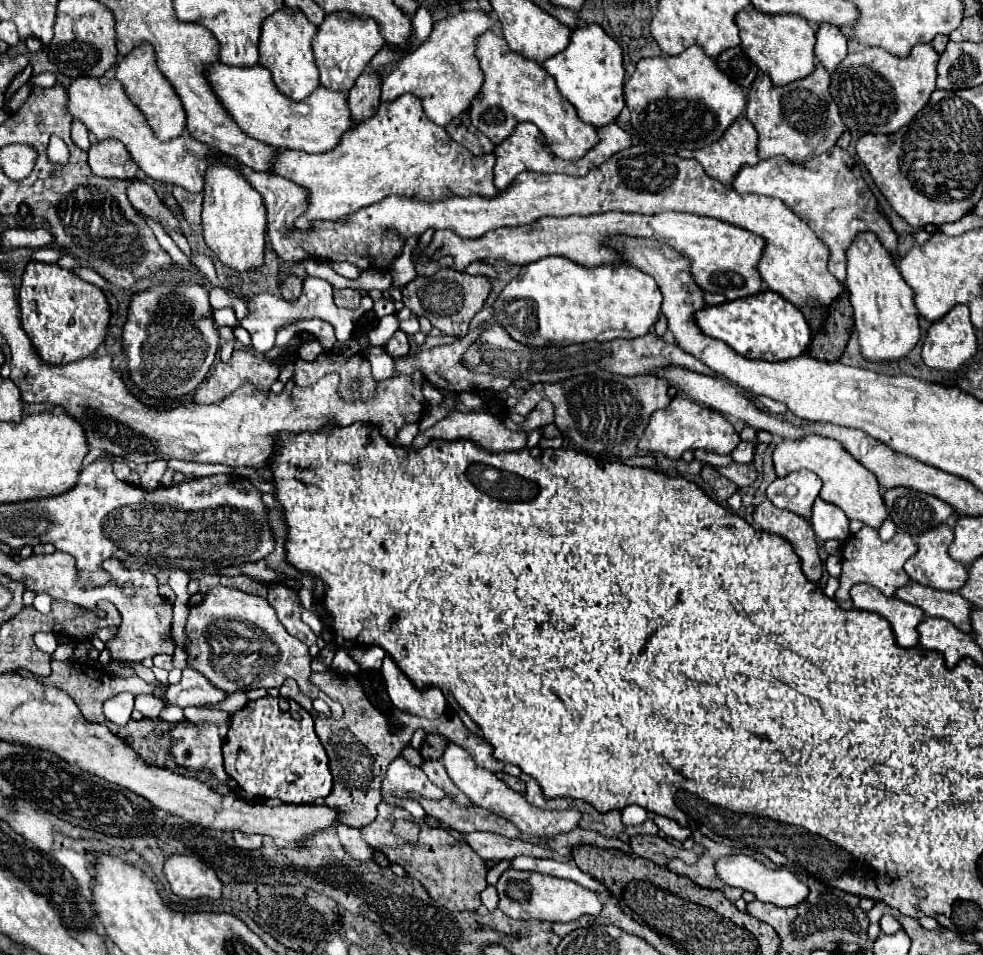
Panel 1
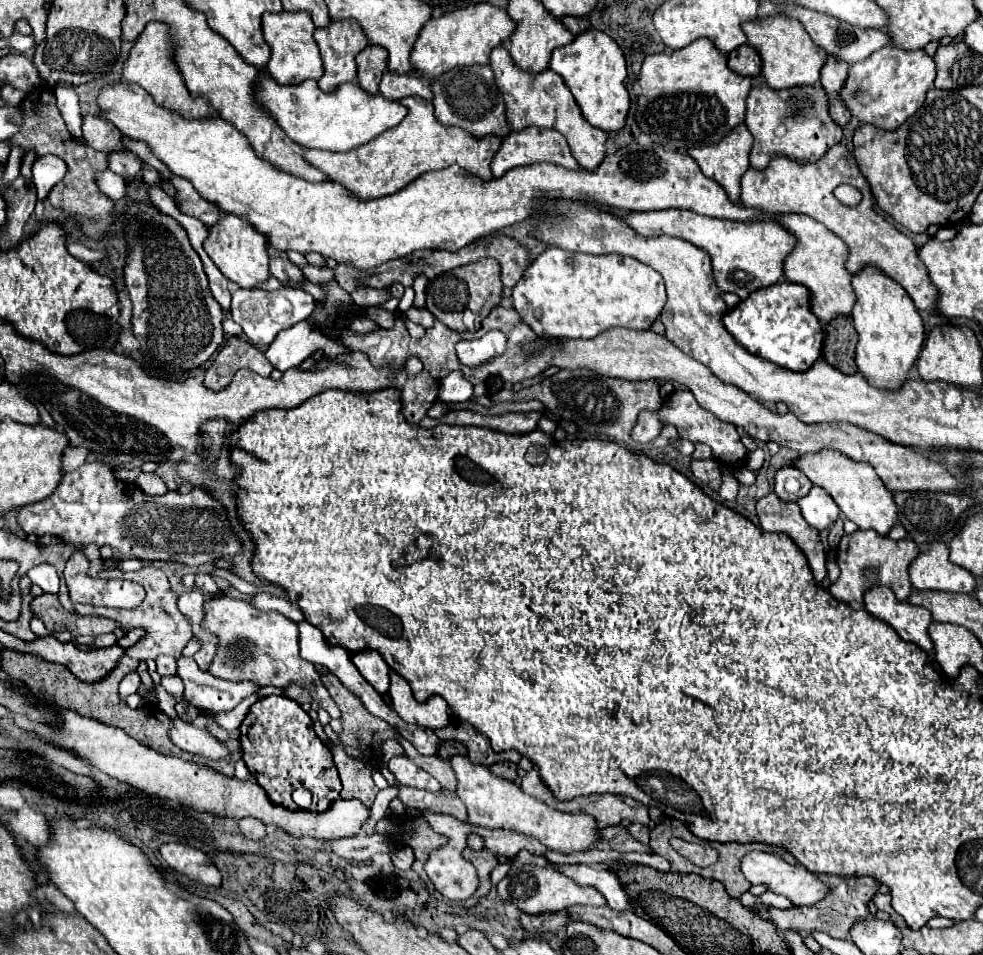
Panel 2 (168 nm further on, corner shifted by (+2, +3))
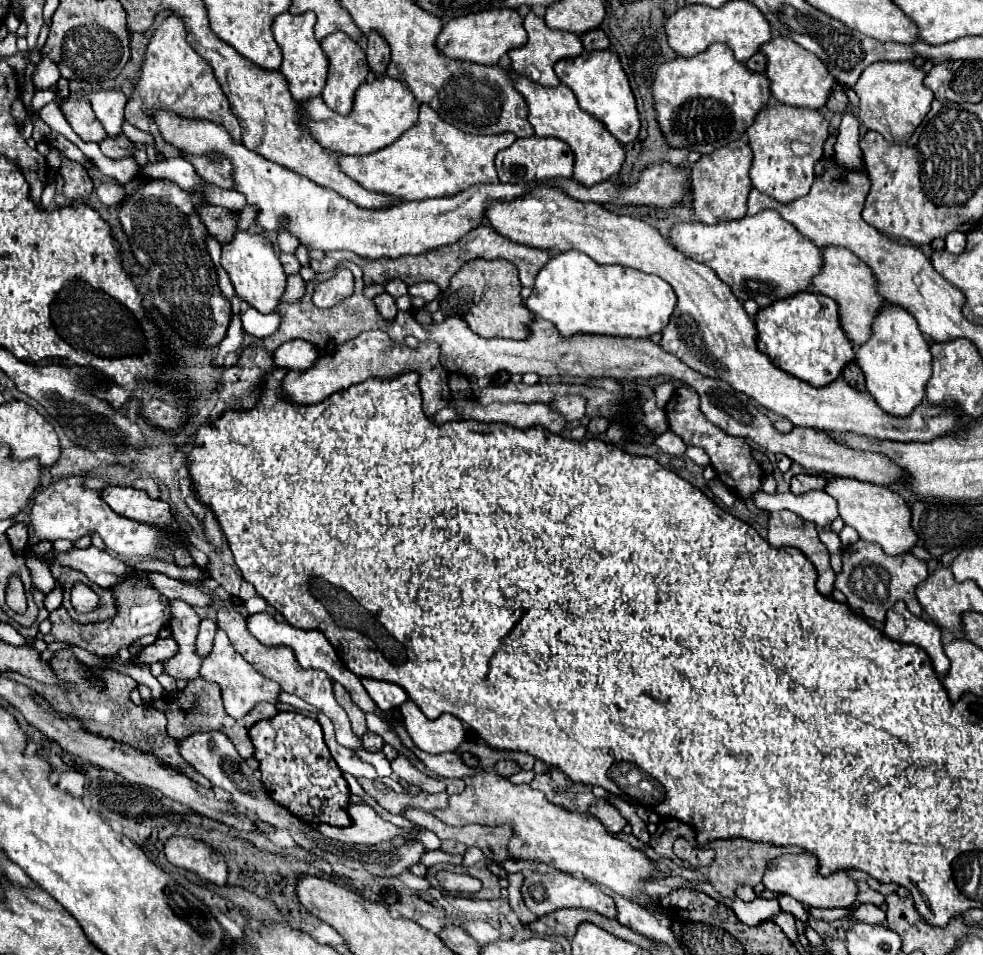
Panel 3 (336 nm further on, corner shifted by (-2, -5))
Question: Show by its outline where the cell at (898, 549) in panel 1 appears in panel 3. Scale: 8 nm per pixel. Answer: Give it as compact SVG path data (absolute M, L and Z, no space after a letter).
M858 540L852 546L846 546L842 552L842 572L836 576L836 588L846 596L848 606L854 612L862 612L866 620L874 620L884 624L888 608L892 608L898 600L904 600L908 610L914 616L922 614L922 606L914 594L916 586L928 578L926 562L914 558L912 554L888 556L878 544Z

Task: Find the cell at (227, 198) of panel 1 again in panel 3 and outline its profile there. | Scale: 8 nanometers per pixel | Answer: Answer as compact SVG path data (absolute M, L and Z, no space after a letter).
M236 232L230 244L222 246L222 266L226 268L236 294L254 306L258 312L274 312L286 290L284 268L272 248L272 242L264 234Z

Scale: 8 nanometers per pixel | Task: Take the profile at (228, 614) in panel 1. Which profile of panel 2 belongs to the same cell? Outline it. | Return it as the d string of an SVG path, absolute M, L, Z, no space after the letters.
M232 596L210 598L204 602L202 628L212 632L220 640L220 648L208 666L208 672L224 680L250 680L258 686L288 686L296 682L304 686L310 696L324 708L332 718L340 718L336 702L330 698L328 690L320 682L320 674L314 664L304 662L298 652L298 632L296 622L288 620L278 612L262 612L252 602Z

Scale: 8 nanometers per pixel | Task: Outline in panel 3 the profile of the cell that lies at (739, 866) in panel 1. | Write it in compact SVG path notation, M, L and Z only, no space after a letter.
M800 852L800 854L784 854L776 858L768 872L764 874L764 884L768 890L778 890L784 894L790 894L798 902L812 906L812 908L848 908L856 902L858 888L856 880L848 876L848 870L832 872L828 876L822 876L818 872L818 860L816 856L810 856L810 852Z

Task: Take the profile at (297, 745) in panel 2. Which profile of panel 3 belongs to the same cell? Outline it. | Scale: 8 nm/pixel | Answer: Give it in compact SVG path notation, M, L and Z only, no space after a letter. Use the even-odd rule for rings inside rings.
M278 712L276 718L258 722L250 730L250 738L256 748L254 756L260 762L262 782L278 804L286 806L294 816L310 824L346 826L352 822L348 816L348 782L332 756L328 756L328 746L324 744L318 720L298 712ZM314 796L324 802L322 810L314 810L310 806L310 798Z

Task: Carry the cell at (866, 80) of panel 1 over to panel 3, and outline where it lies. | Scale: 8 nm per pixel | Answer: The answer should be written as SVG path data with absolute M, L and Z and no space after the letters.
M876 62L870 64L854 86L860 98L858 118L868 130L880 132L888 142L906 142L920 126L934 100L932 92L924 86L926 72L912 62Z

